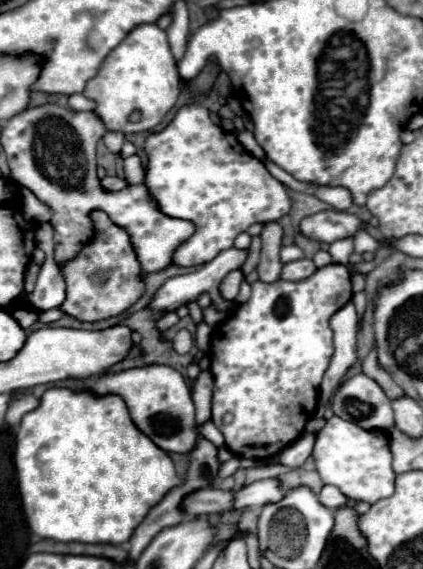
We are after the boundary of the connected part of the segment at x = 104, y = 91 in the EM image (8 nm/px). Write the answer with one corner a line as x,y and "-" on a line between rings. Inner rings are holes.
155,23
137,25
103,61
99,73
87,83
83,95
97,101
95,113
109,131
137,133
153,129
175,105
181,91
177,63
169,51
167,35
-
175,65
175,71
173,71
-
175,81
175,85
173,85

